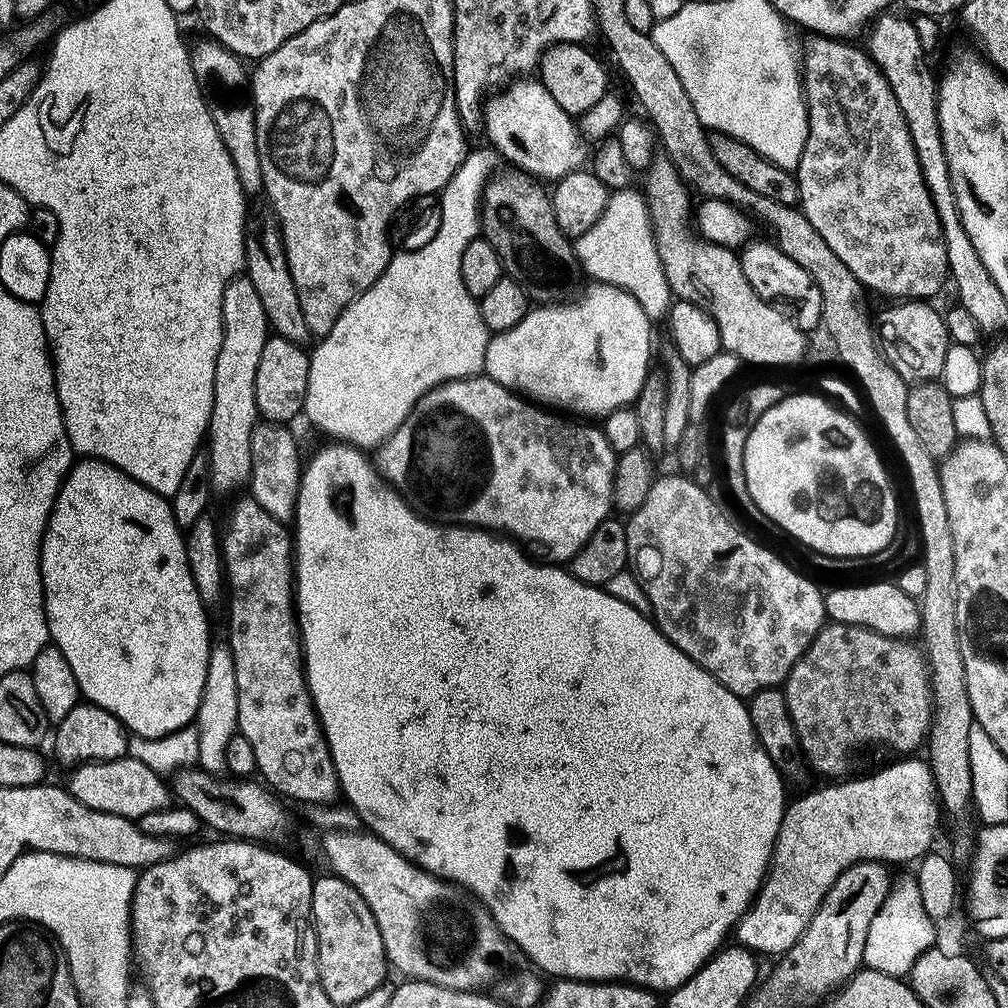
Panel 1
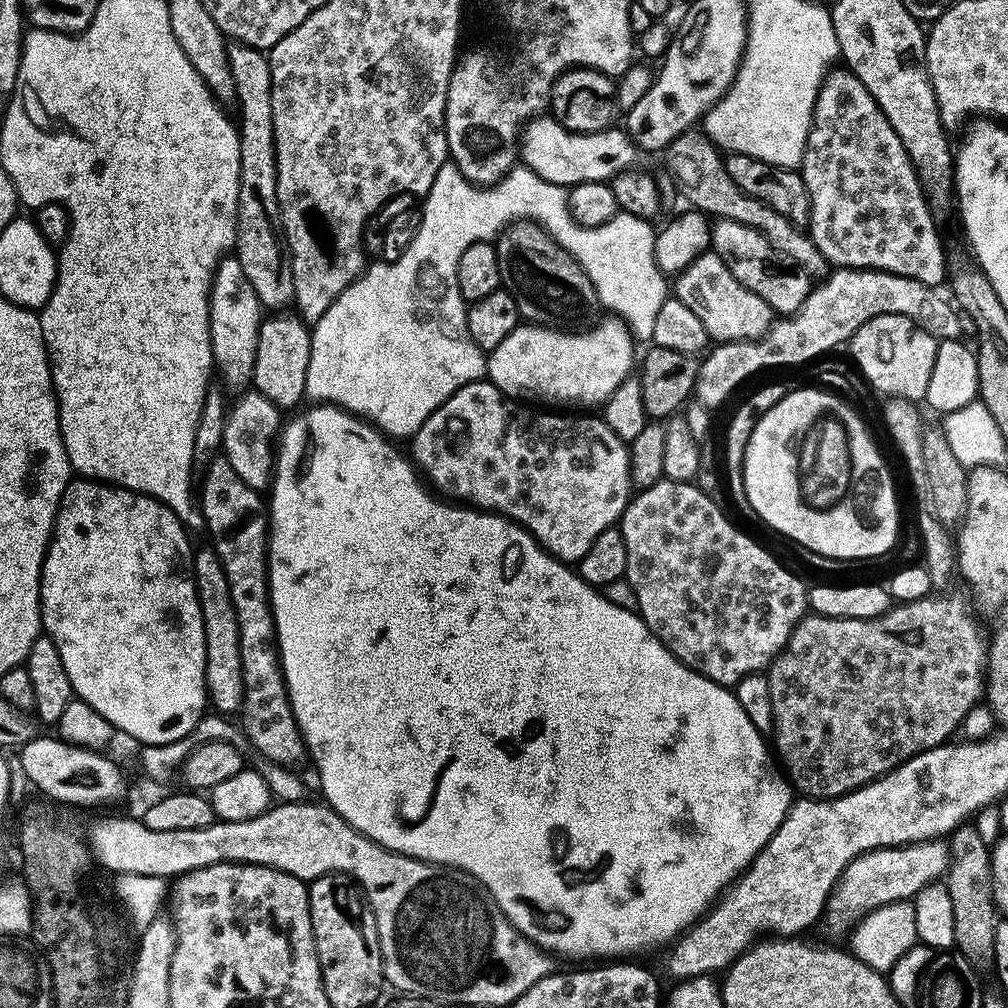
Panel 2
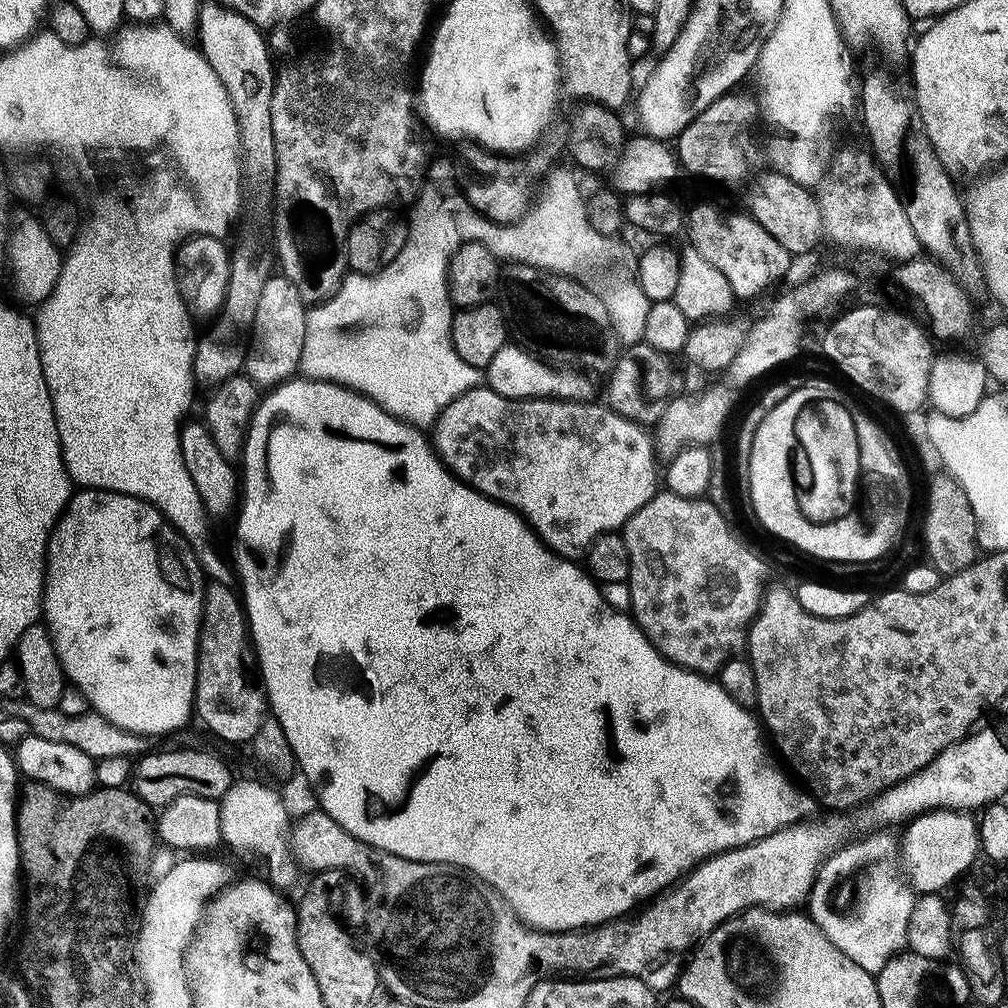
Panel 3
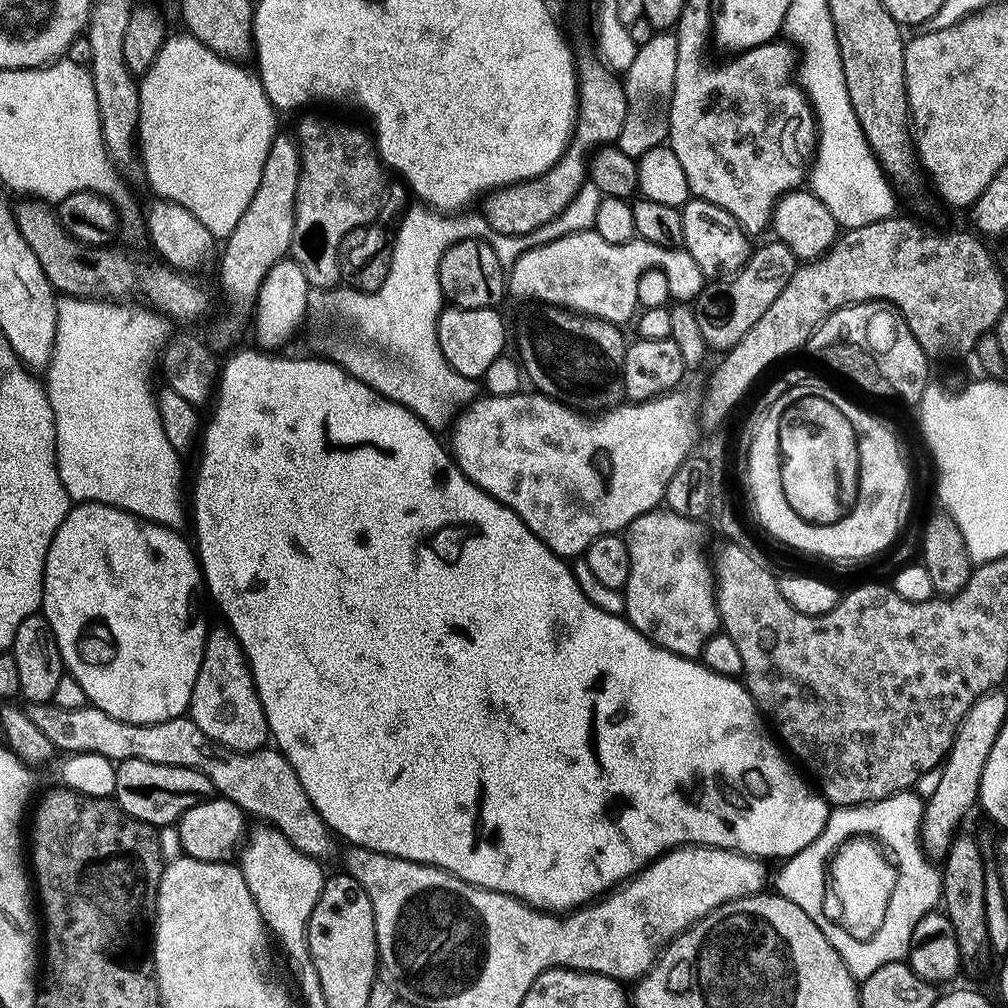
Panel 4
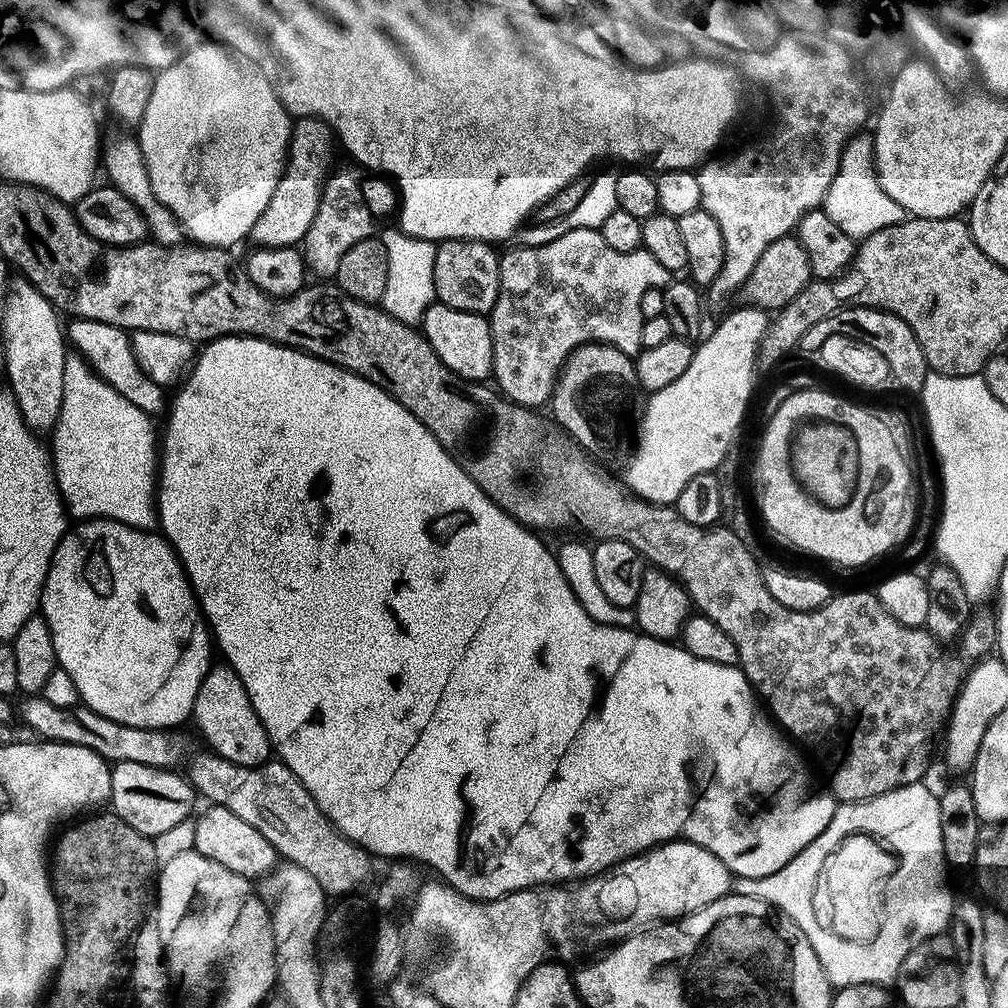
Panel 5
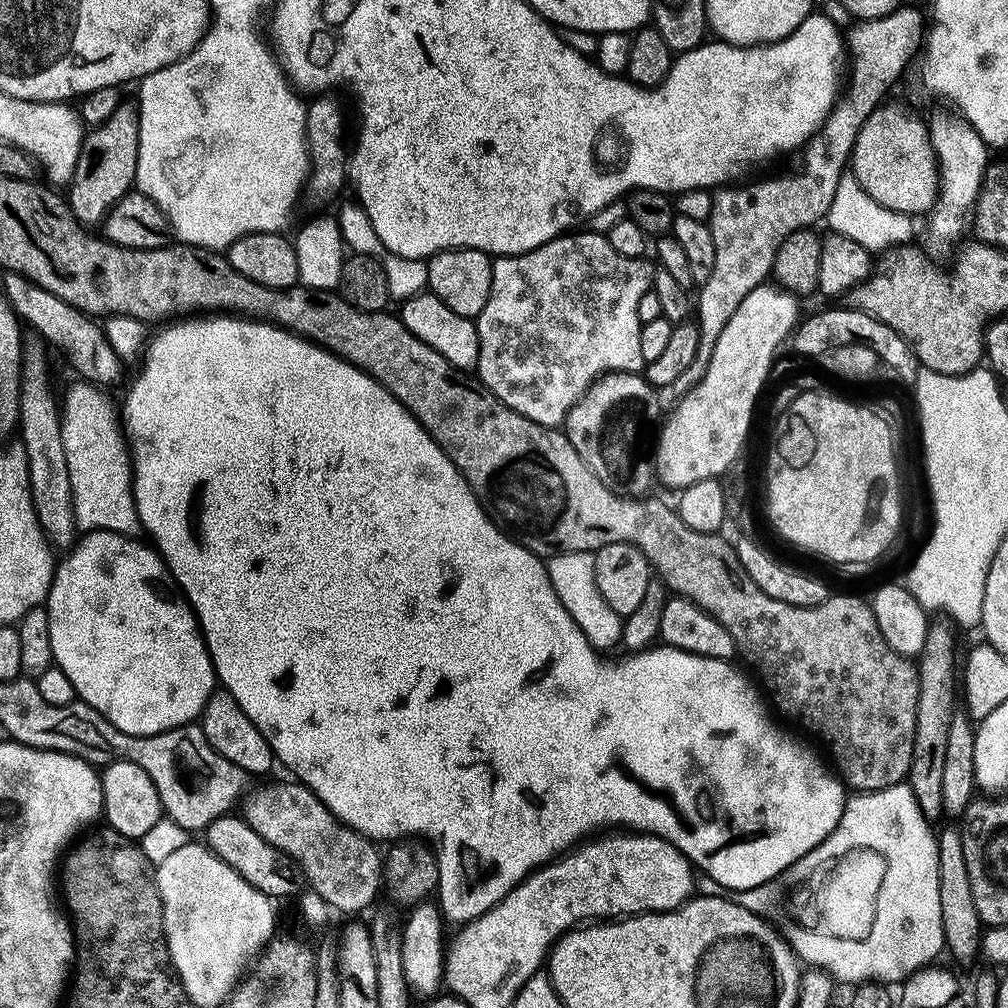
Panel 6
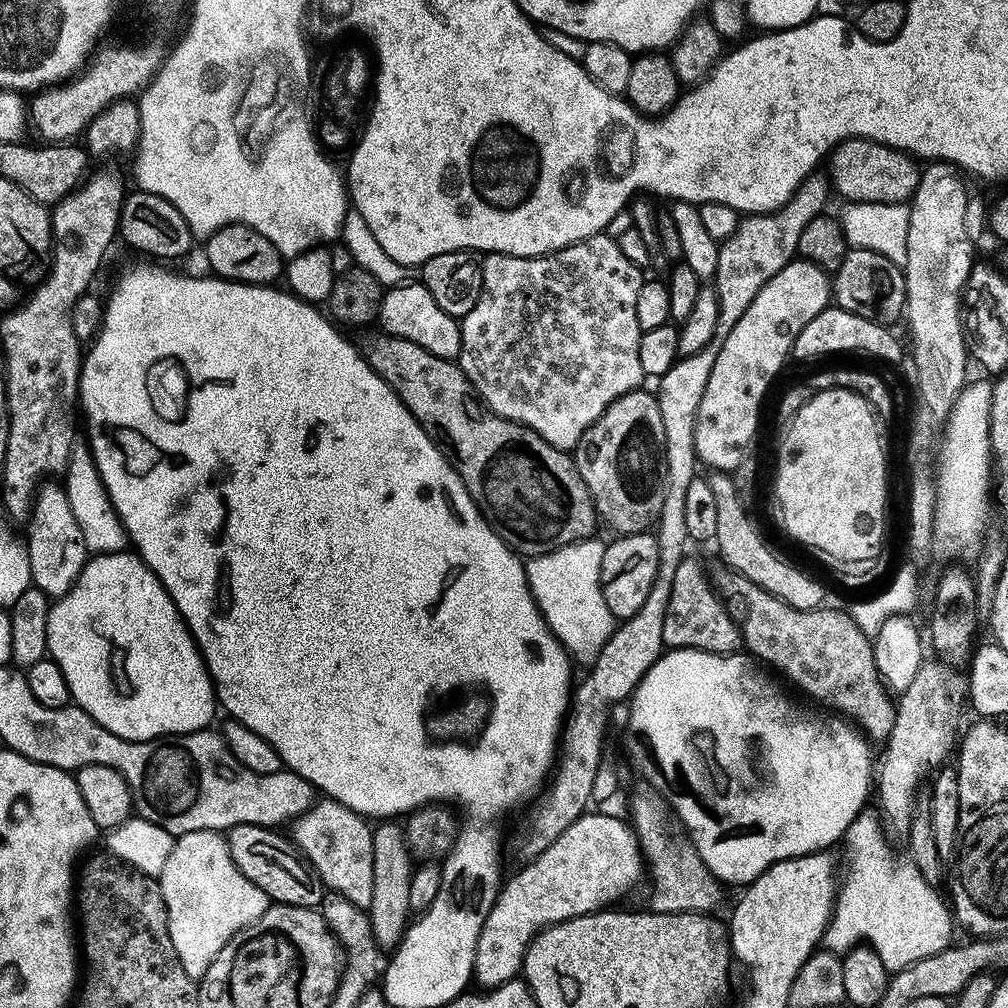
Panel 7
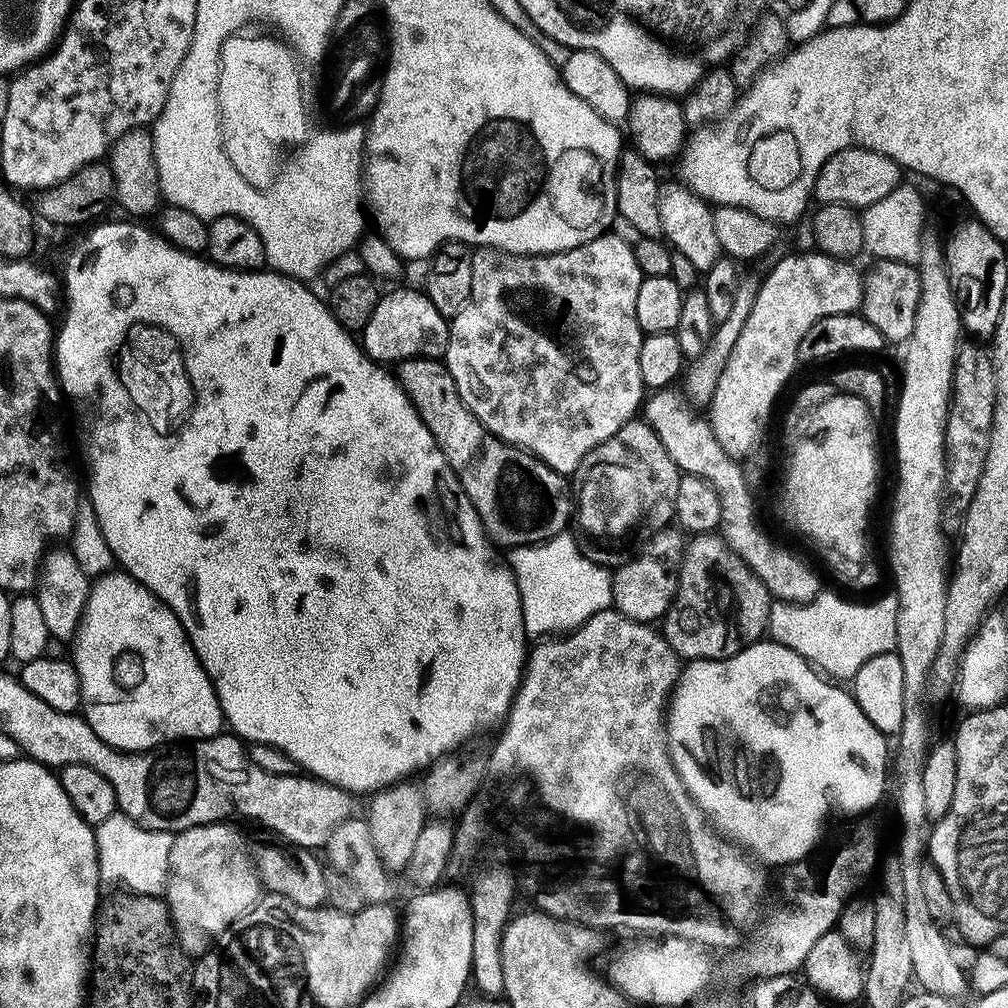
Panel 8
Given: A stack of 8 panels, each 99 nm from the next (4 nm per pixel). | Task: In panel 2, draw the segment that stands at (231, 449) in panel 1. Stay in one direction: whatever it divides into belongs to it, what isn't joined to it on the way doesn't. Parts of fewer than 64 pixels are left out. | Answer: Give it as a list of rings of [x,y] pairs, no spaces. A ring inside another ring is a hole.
[[[235,256],[221,257],[220,263],[213,271],[208,298],[208,317],[212,359],[218,365],[218,376],[224,379],[223,387],[247,389],[254,374],[254,354],[258,346],[262,307]]]

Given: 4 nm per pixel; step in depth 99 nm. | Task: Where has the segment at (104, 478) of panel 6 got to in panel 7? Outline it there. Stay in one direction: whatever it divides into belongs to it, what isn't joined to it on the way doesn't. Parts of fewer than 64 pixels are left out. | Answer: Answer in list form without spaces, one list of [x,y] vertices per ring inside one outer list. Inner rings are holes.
[[[80,442],[73,447],[68,459],[68,470],[62,476],[62,483],[68,494],[70,510],[74,510],[74,519],[78,521],[78,526],[82,526],[82,538],[86,542],[89,553],[125,551],[130,544],[128,532],[122,526],[106,494],[106,486],[98,474],[91,447],[87,443]]]

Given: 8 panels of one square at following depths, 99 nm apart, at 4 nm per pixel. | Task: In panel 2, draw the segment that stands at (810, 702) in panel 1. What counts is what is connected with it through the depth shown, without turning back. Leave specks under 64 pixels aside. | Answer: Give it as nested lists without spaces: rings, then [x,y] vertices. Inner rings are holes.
[[[944,590],[939,594],[929,594],[920,600],[905,600],[889,607],[882,615],[865,620],[840,620],[837,616],[808,614],[797,624],[784,651],[772,661],[766,672],[772,707],[771,735],[776,736],[774,752],[778,760],[780,755],[779,763],[782,768],[784,763],[783,771],[797,793],[818,800],[834,800],[837,796],[845,796],[848,792],[871,784],[886,773],[893,772],[899,764],[906,763],[910,757],[935,748],[937,744],[945,743],[951,737],[948,735],[963,725],[968,712],[981,703],[986,692],[986,640],[985,637],[980,637],[981,625],[976,625],[972,621],[969,597],[965,593],[964,597],[962,593],[952,591]]]

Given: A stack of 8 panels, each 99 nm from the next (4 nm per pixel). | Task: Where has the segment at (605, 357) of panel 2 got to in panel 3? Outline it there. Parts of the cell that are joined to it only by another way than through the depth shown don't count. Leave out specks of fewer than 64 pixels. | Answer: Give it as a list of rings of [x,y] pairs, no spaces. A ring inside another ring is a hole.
[[[514,344],[505,345],[488,364],[486,369],[486,384],[502,398],[515,400],[539,400],[555,398],[557,400],[579,400],[588,402],[593,399],[592,384],[580,370],[569,370],[564,366],[553,366],[545,362],[531,351]],[[565,368],[565,369],[564,369]],[[572,371],[572,372],[567,372]]]

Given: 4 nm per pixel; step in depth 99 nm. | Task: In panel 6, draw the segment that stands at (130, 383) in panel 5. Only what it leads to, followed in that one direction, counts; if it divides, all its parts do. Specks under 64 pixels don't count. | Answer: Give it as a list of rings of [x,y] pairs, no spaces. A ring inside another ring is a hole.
[[[4,272],[4,288],[2,294],[8,299],[8,304],[16,312],[21,321],[32,328],[37,328],[52,344],[58,344],[63,350],[72,368],[77,372],[77,377],[97,385],[116,384],[123,374],[125,365],[119,354],[107,341],[107,334],[103,327],[89,313],[79,312],[74,305],[67,304],[62,298],[50,294],[50,290],[42,290],[34,282],[30,282],[17,272]]]

